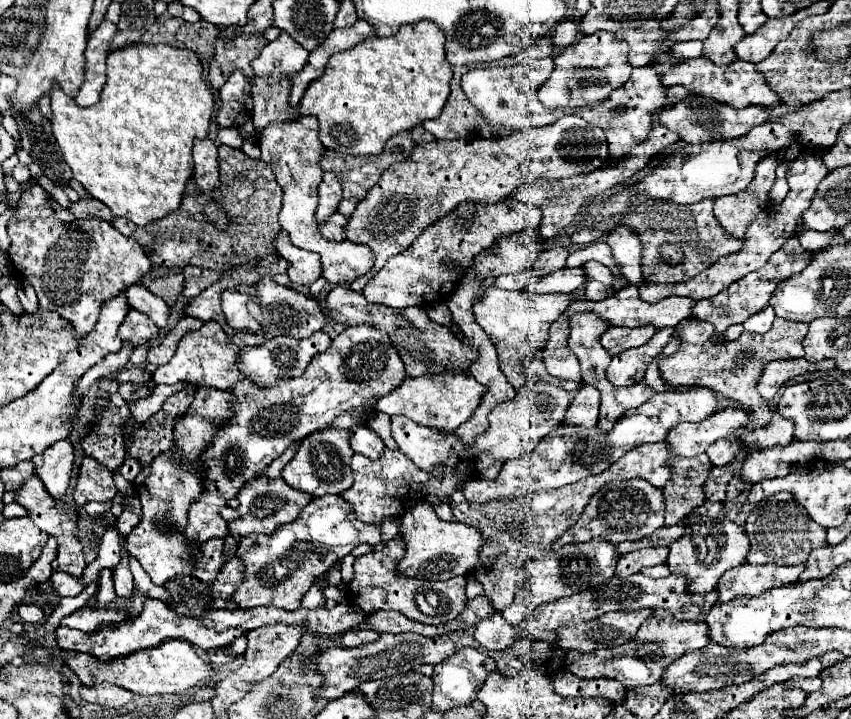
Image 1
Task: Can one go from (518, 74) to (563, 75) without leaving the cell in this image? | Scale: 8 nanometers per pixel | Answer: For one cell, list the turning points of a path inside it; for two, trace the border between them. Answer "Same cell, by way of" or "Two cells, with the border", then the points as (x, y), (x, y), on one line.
Two cells, with the border (554, 69), (554, 72), (552, 73), (552, 75), (550, 75), (550, 78), (538, 89), (537, 92), (540, 103), (543, 103), (544, 107), (554, 109)

